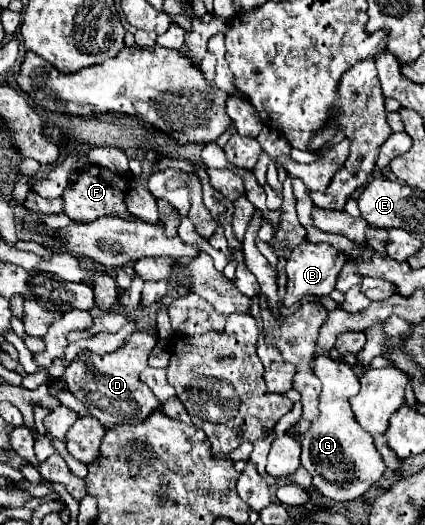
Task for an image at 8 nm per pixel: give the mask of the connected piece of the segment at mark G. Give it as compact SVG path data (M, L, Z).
M324 354L314 358L314 374L322 382L320 416L302 436L302 466L310 472L314 488L334 502L352 502L362 498L384 474L384 462L374 446L374 440L364 432L350 408L348 398L358 394L360 382L352 366L342 360L332 360Z

